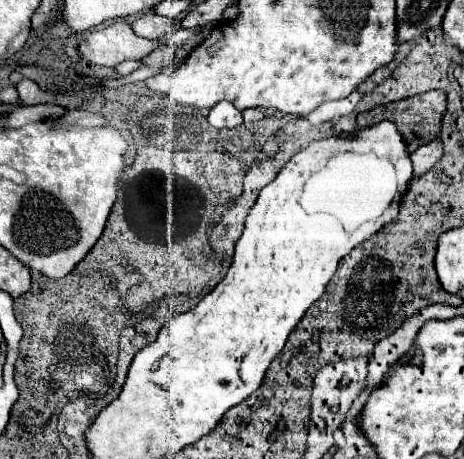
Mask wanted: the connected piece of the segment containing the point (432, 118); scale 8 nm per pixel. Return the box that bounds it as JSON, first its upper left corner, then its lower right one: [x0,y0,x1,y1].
[357,90,447,152]

